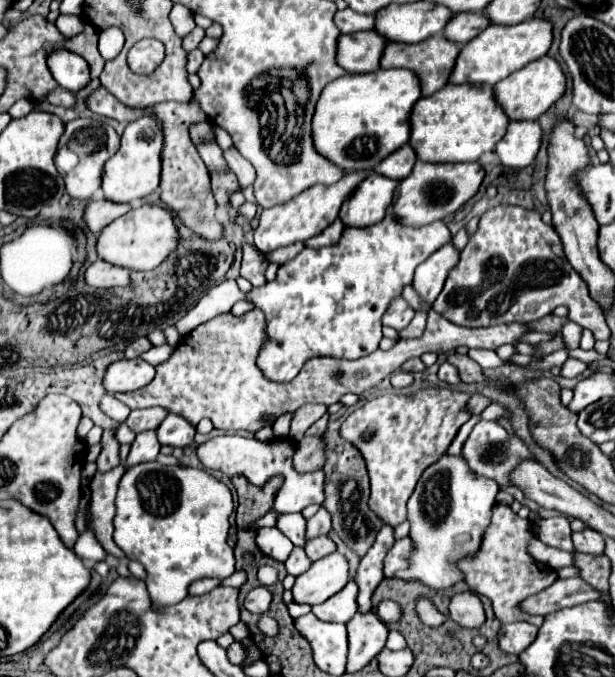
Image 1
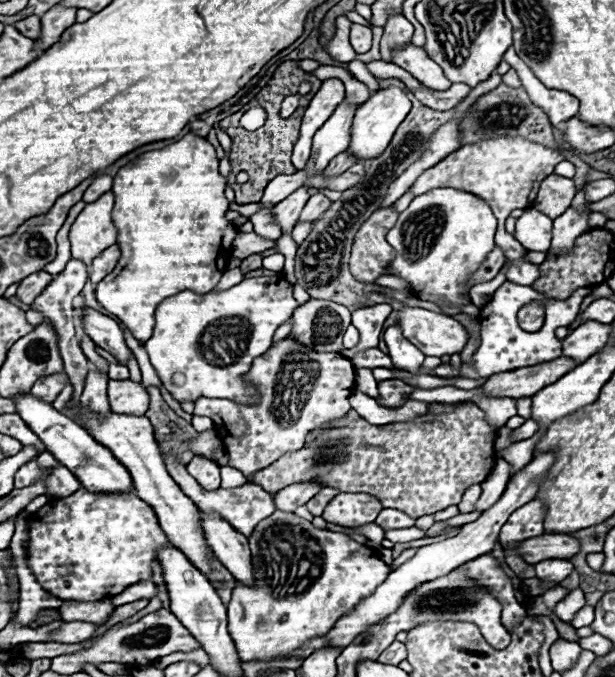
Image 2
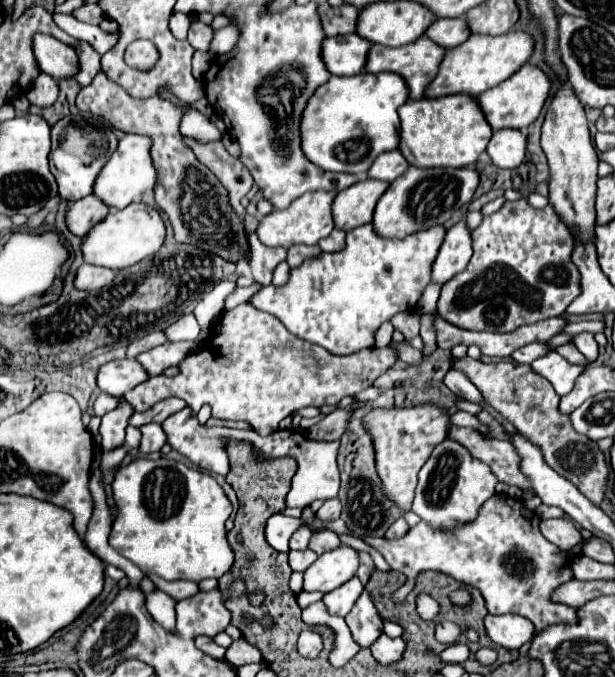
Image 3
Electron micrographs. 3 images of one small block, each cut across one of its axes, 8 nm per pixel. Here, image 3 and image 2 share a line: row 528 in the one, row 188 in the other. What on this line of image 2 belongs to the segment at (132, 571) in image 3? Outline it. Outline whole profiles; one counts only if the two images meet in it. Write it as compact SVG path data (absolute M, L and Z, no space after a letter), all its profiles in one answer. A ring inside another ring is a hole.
M98 174L96 180L92 180L92 184L88 186L88 190L84 192L84 202L86 202L86 204L96 202L102 194L110 192L110 188L112 188L112 176L108 176L108 174Z

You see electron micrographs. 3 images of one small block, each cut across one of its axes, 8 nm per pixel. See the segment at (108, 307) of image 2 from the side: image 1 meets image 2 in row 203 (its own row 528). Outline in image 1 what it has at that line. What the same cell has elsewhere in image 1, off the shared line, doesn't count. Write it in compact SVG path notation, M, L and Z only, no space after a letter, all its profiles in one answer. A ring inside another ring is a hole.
M144 462L144 464L136 464L136 466L128 466L120 484L118 484L118 496L116 496L116 518L114 518L114 542L116 546L126 554L126 558L130 560L138 560L148 576L146 576L146 586L148 586L148 594L150 594L150 600L152 600L152 610L154 612L162 612L166 606L172 606L176 602L180 602L182 598L188 596L188 586L190 582L194 580L200 580L200 578L228 578L234 574L234 550L228 546L228 530L230 530L230 514L234 510L234 504L232 504L232 494L228 490L226 484L218 482L214 476L210 476L206 470L198 470L198 468L184 468L184 466L160 466L158 462Z

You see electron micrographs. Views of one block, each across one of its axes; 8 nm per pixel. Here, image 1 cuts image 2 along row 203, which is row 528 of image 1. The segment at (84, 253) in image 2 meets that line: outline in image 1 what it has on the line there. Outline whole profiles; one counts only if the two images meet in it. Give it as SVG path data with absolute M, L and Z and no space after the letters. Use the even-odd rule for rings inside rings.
M118 464L110 472L96 472L96 476L90 482L90 508L92 508L92 520L90 526L98 538L98 542L104 546L108 556L116 558L118 562L126 560L124 552L116 548L112 542L112 520L116 516L116 488L124 474L124 466Z

